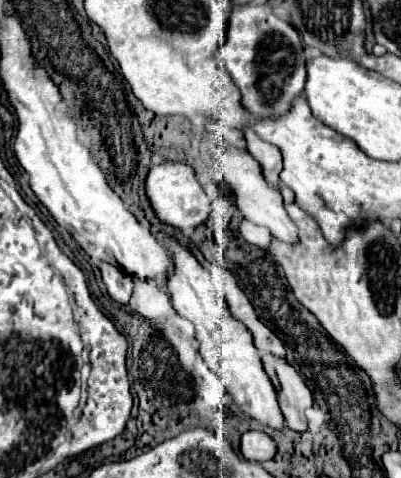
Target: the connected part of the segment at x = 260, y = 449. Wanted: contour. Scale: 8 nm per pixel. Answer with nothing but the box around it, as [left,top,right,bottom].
[240,431,276,461]

